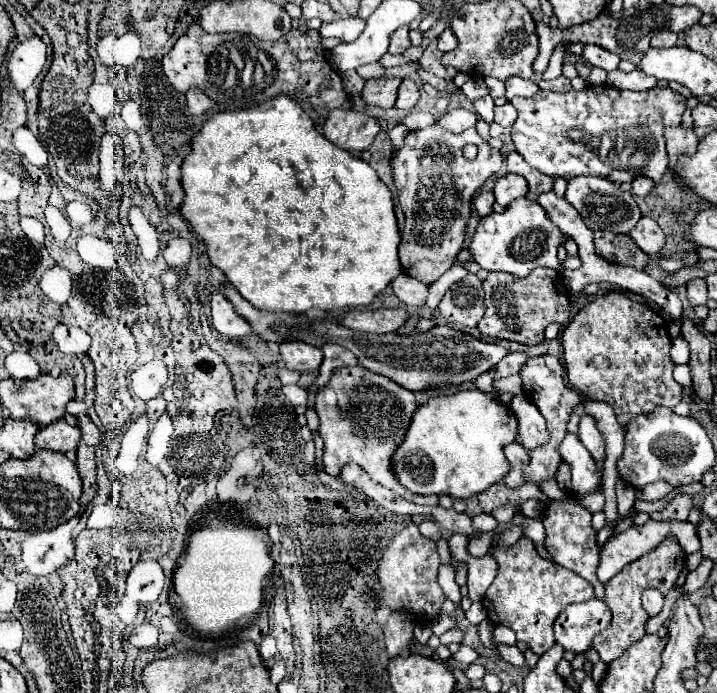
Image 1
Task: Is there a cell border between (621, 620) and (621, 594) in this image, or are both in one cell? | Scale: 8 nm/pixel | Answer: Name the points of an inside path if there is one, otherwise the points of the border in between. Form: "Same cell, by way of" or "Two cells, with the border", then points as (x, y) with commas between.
Same cell, by way of (624, 608)

